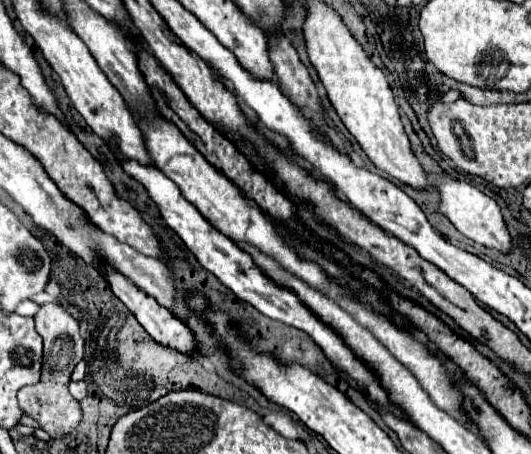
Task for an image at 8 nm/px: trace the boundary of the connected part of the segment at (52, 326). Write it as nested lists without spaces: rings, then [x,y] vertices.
[[[59,303],[41,305],[33,319],[37,333],[43,339],[43,375],[37,385],[29,385],[19,391],[19,407],[37,419],[41,427],[51,433],[51,437],[59,437],[71,433],[81,421],[79,401],[69,395],[67,385],[71,371],[83,357],[83,337],[79,333],[79,321]]]

